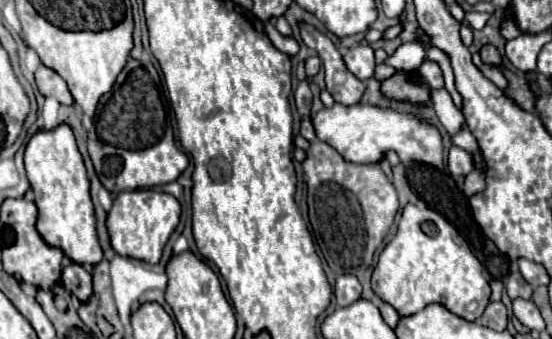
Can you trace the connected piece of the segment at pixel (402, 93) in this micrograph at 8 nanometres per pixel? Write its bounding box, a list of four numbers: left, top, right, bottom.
[382,71,432,105]

